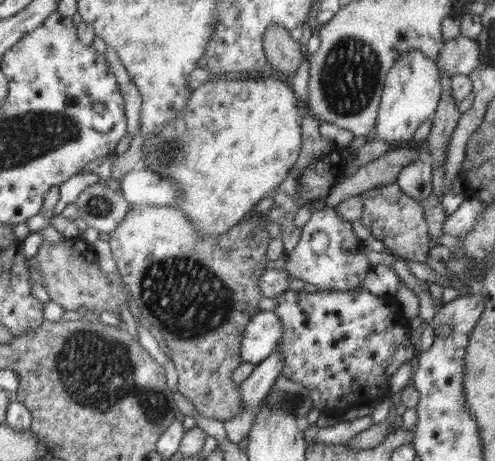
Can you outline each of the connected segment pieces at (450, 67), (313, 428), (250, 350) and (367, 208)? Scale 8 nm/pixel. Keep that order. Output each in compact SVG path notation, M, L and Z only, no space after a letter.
M461 34L457 38L445 42L442 51L434 59L440 74L470 76L478 64L478 43Z
M372 415L356 418L356 420L337 420L332 426L318 428L316 424L303 428L303 436L308 442L319 442L323 445L346 445L359 432L372 426Z
M258 311L245 326L241 357L256 366L281 344L282 335L282 324L277 314L274 311Z
M398 183L382 185L358 196L363 200L362 224L370 228L374 238L382 240L387 250L402 259L426 262L433 241L428 237L429 226L420 201L406 195Z

